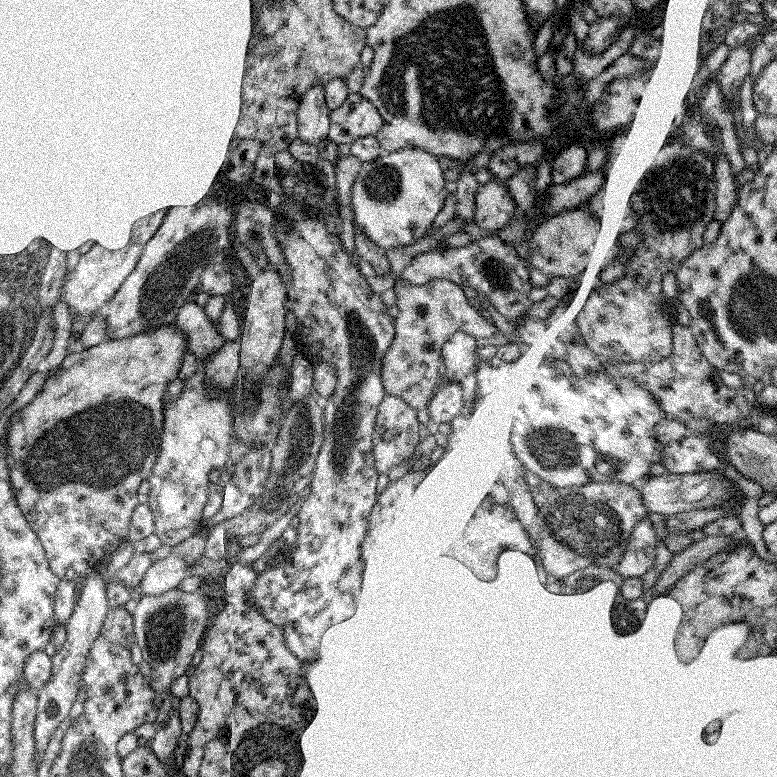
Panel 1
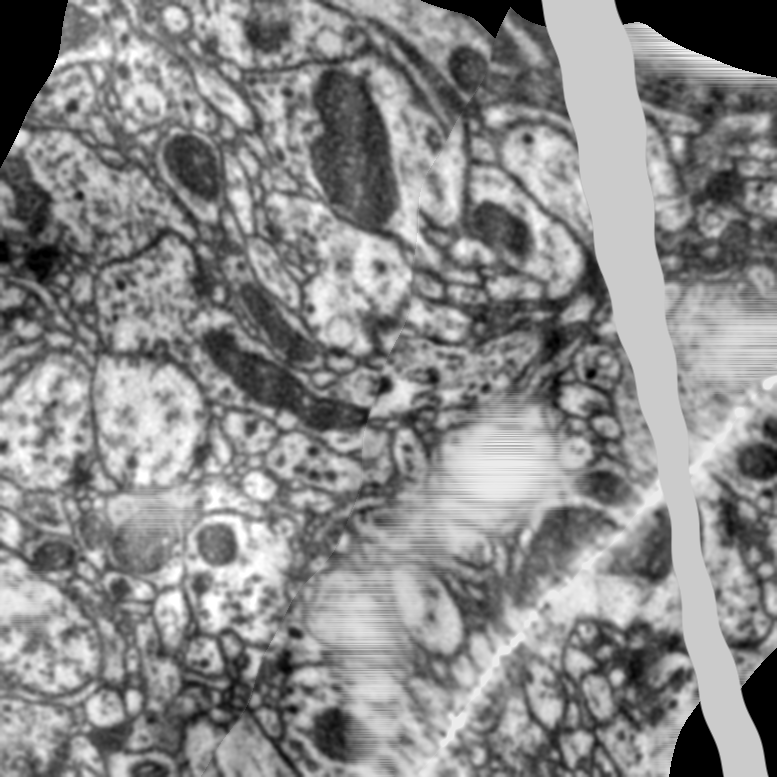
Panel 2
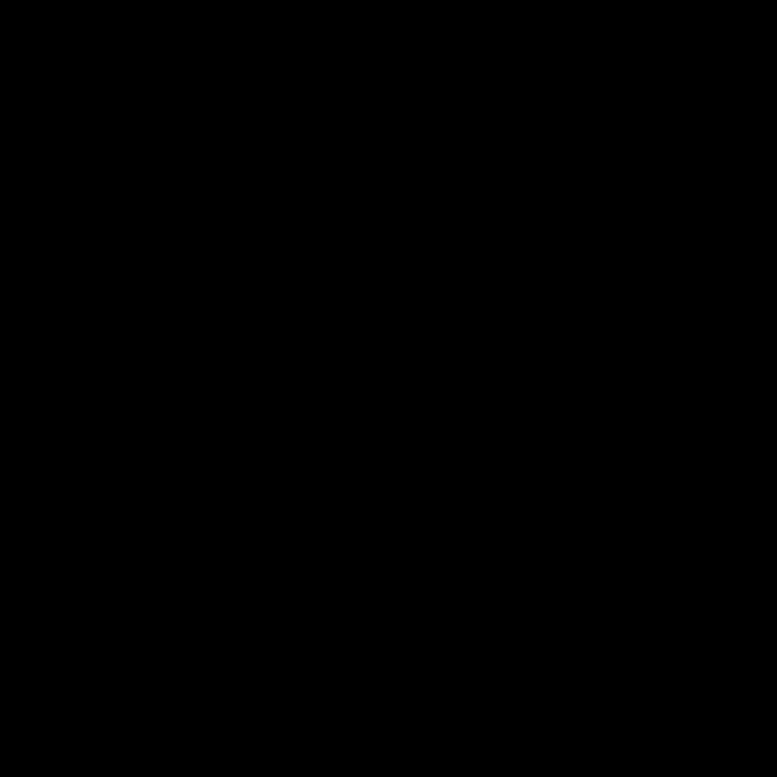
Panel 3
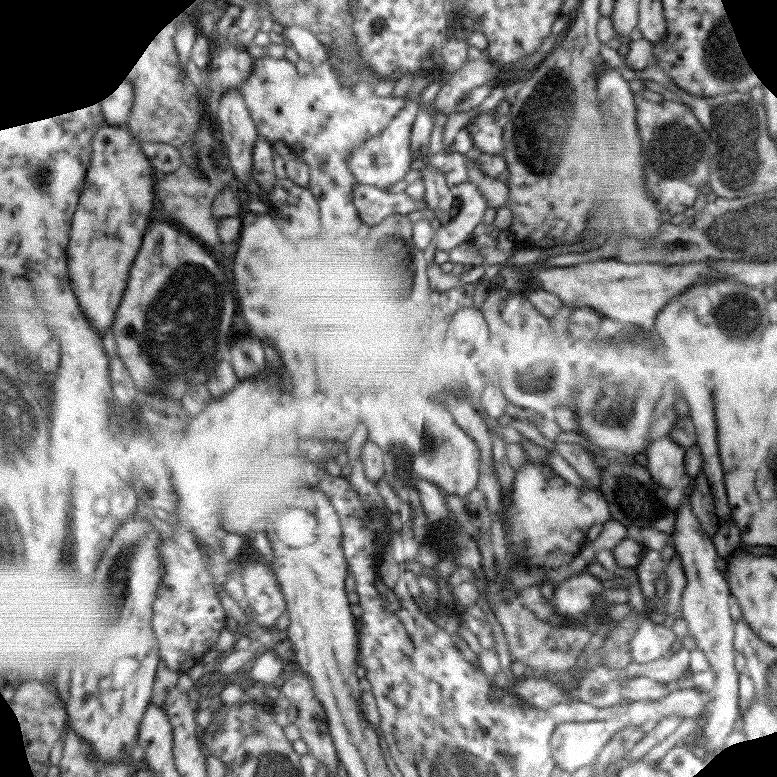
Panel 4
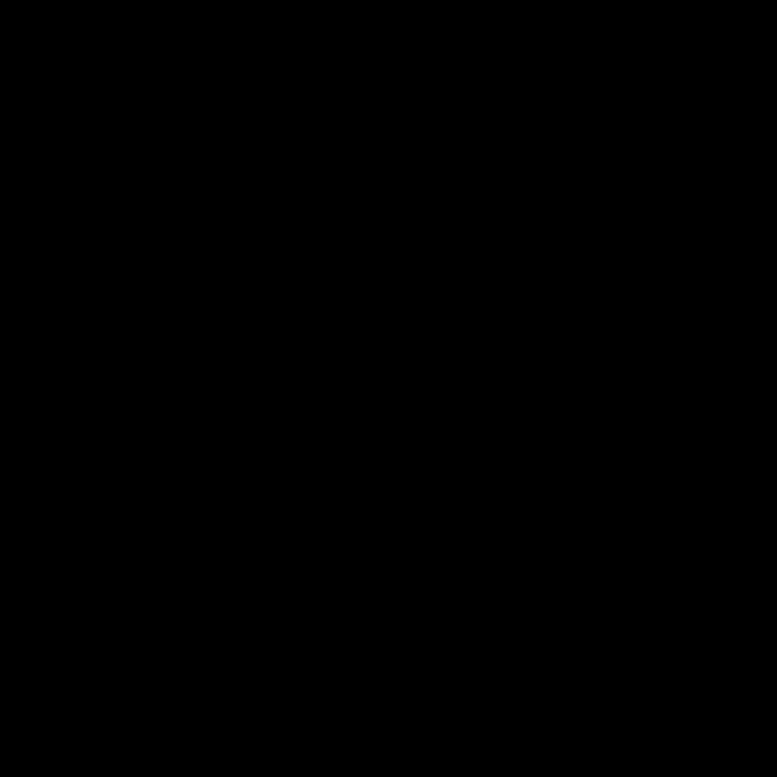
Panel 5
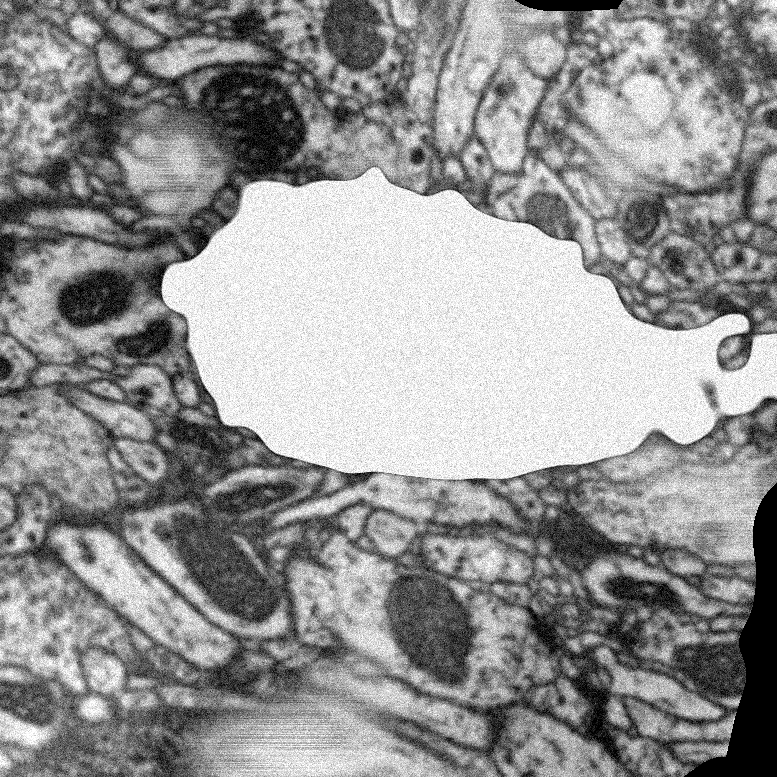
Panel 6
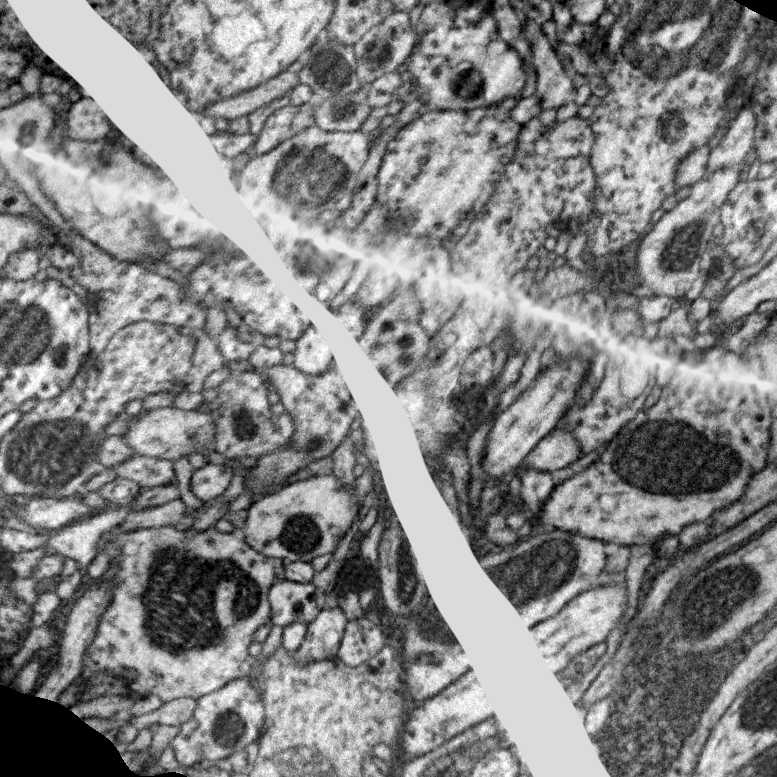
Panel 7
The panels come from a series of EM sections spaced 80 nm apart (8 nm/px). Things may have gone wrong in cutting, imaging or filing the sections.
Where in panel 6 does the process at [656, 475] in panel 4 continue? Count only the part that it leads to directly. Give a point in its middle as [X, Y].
[587, 190]

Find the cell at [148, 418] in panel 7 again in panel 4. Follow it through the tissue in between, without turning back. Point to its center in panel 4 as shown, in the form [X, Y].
[456, 212]

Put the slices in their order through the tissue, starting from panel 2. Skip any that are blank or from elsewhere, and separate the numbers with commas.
2, 1, 7, 6, 4

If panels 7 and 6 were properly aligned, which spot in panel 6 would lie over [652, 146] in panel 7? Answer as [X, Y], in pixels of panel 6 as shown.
[689, 526]

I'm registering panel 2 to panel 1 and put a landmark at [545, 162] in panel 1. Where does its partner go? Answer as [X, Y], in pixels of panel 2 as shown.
[504, 615]

